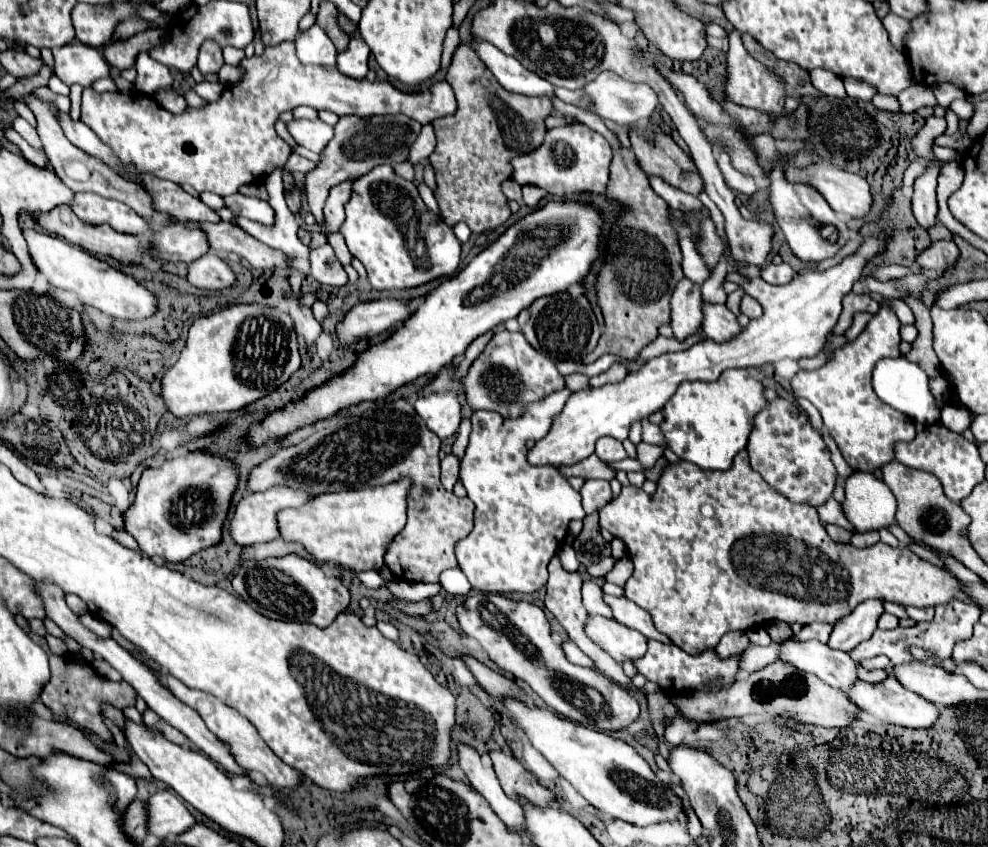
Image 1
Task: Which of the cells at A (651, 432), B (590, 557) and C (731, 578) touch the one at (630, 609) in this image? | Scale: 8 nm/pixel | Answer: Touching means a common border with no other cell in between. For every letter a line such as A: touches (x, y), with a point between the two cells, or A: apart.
A: apart
B: apart
C: touches (649, 617)

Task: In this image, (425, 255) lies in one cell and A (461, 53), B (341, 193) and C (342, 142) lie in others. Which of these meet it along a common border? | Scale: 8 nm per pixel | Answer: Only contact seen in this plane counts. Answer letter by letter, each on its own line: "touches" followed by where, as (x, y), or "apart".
A: touches (444, 220)
B: touches (345, 203)
C: touches (372, 168)

